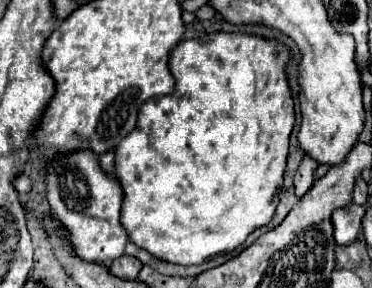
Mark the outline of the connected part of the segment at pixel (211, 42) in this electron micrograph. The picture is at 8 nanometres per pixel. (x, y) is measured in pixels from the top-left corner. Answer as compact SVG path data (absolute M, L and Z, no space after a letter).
M216 33L208 41L206 37L180 41L172 49L170 71L174 73L174 79L176 79L174 91L160 99L156 97L156 99L146 101L138 113L136 129L116 147L114 175L122 183L122 191L124 191L122 225L128 231L130 241L134 241L138 247L150 251L154 257L162 261L188 267L188 265L204 263L208 257L234 251L240 243L244 243L244 239L252 231L270 223L278 207L276 195L278 195L278 189L282 187L282 177L284 177L284 167L286 167L286 157L288 157L288 139L294 127L294 97L292 97L292 89L288 85L288 75L286 75L286 67L290 61L292 61L292 51L286 45L282 45L276 39L266 39L266 37L248 35L248 33Z

